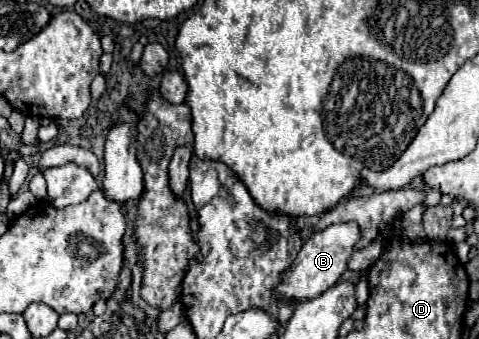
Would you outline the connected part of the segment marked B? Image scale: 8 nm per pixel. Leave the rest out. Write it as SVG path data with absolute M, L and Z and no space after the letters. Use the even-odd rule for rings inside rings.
M355 222L331 224L325 230L319 230L313 238L309 238L303 244L301 252L297 254L297 260L283 274L283 282L275 288L275 296L281 298L281 300L285 300L285 298L305 300L305 298L315 298L315 296L323 294L347 270L347 260L351 258L359 238L361 238L361 230L359 230L359 226Z

